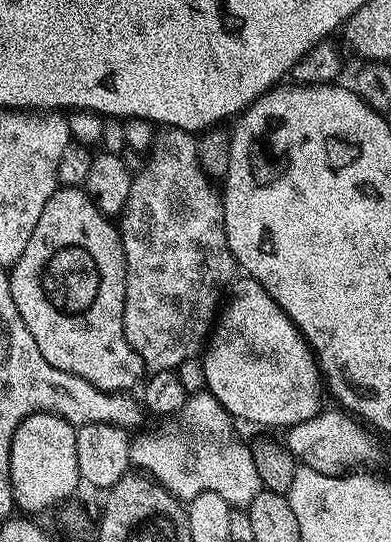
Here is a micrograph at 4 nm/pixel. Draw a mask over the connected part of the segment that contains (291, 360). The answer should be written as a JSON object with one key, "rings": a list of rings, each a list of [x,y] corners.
{"rings":[[[292,319],[287,323],[220,323],[215,320],[213,327],[219,331],[219,335],[211,332],[210,336],[215,341],[215,347],[219,347],[219,351],[210,351],[211,359],[202,356],[203,363],[211,363],[211,367],[203,367],[205,369],[205,381],[207,382],[206,390],[211,392],[213,397],[217,397],[217,401],[227,410],[228,416],[239,419],[248,419],[251,423],[256,423],[259,427],[280,427],[286,429],[297,425],[301,421],[309,421],[309,417],[313,417],[324,406],[323,395],[325,399],[325,384],[323,376],[319,374],[319,362],[315,359],[315,352],[311,350],[311,346],[307,343],[307,338],[296,329],[295,322]]]}

